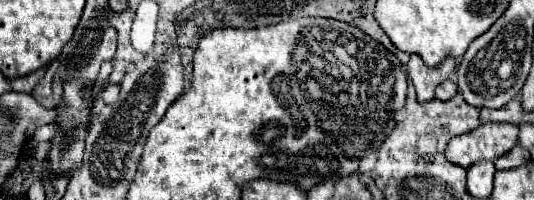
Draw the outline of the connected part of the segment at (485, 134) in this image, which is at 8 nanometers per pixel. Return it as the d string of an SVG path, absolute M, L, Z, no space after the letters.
M486 123L478 129L454 137L446 147L446 159L468 169L476 161L496 161L518 143L518 127L506 123Z

